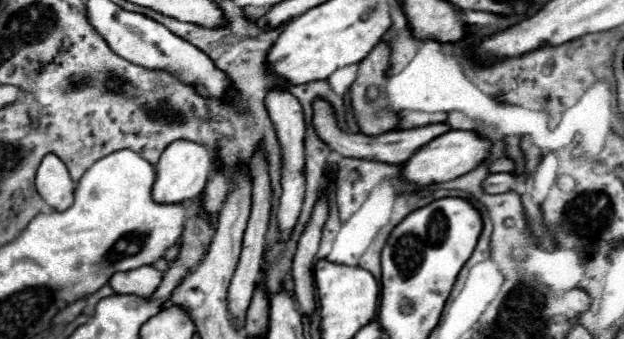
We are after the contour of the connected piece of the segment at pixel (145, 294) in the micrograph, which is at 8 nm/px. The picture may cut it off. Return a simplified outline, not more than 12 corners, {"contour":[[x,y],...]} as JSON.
{"contour":[[154,265],[116,273],[110,287],[150,299],[164,271]]}

